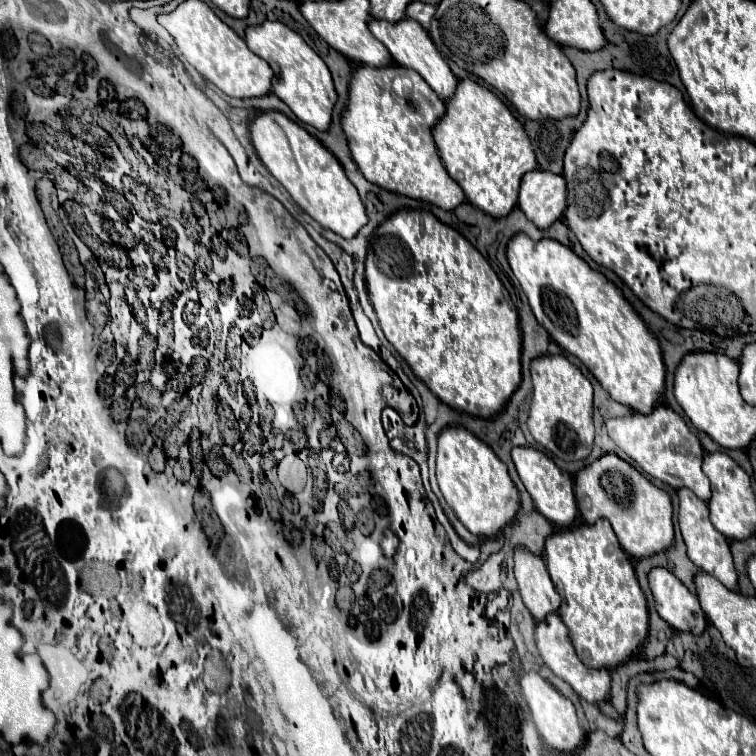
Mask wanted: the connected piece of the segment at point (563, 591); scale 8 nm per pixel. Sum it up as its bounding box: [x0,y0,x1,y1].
[544,519,648,669]

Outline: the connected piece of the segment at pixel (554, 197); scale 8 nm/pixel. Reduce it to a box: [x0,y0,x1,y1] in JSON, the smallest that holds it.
[518,171,566,231]

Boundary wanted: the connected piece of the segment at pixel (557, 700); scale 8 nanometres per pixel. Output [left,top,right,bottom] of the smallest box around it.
[520,671,584,753]

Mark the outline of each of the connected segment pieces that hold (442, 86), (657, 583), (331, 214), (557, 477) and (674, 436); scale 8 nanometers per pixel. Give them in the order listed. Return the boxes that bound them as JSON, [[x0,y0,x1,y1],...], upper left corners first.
[[370,19,458,101],[648,567,706,635],[250,111,366,239],[512,447,578,527],[606,405,710,501]]

